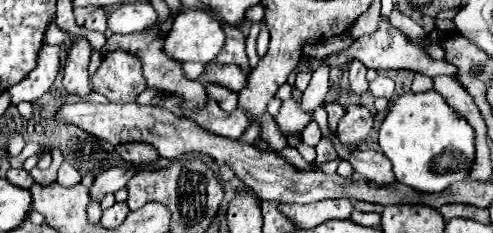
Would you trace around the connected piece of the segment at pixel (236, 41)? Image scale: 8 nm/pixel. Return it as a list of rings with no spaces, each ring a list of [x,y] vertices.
[[[222,23],[222,31],[226,35],[226,41],[224,41],[224,47],[222,47],[220,55],[216,57],[216,61],[218,63],[236,63],[240,67],[248,67],[242,31],[238,31],[236,27],[230,27],[226,23]]]

